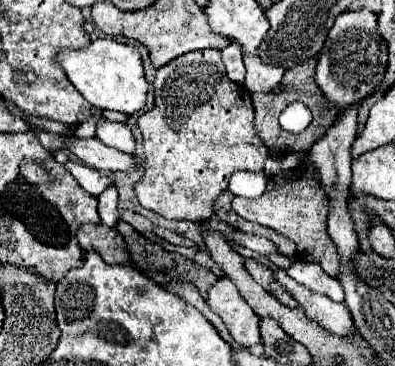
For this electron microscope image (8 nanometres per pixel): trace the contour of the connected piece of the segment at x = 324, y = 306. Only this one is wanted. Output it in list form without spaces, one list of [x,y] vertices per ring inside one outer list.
[[[272,267],[274,277],[288,289],[288,293],[298,301],[298,305],[302,305],[306,309],[306,315],[320,323],[324,329],[332,331],[334,335],[350,335],[354,333],[354,325],[352,325],[352,317],[350,311],[344,303],[336,303],[320,293],[312,293],[310,289],[298,285],[294,279],[290,279],[286,275],[286,271]]]

